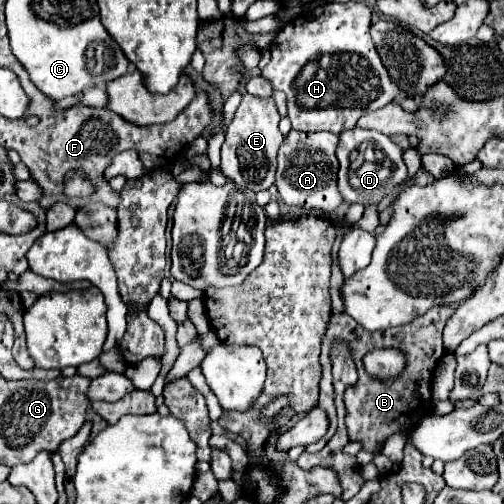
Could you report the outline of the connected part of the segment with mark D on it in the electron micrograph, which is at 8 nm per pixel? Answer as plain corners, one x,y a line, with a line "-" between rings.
355,127
355,129
341,133
339,147
337,147
337,159
339,159
339,193
343,201
349,205
353,203
361,203
363,207
377,205
387,193
391,193
395,185
407,179
403,151
387,135
377,133
377,131

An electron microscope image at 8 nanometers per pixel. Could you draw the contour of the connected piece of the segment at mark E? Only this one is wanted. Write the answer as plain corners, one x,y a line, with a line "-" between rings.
243,95
243,101
237,107
235,119
227,127
225,143
221,147
221,171
229,181
237,181
237,185
255,193
269,189
275,183
277,151
285,139
277,129
279,119
281,117
273,97
259,99
253,95

